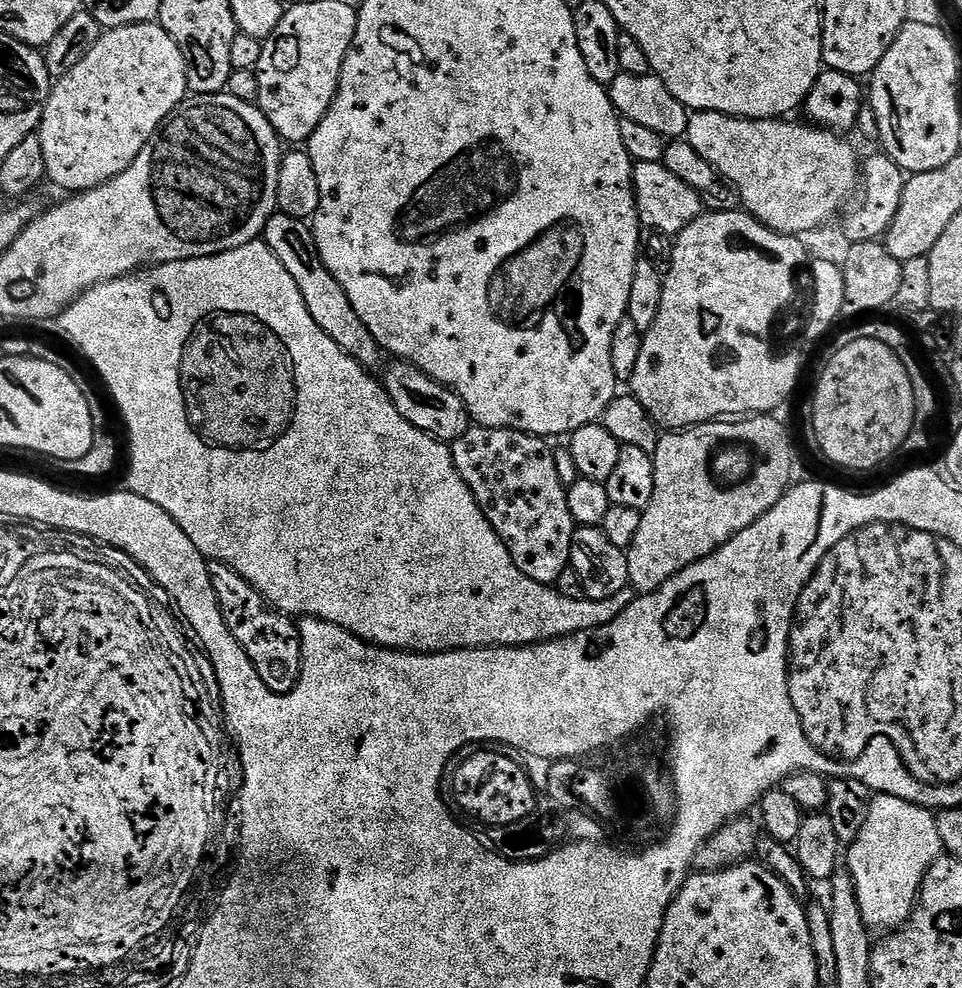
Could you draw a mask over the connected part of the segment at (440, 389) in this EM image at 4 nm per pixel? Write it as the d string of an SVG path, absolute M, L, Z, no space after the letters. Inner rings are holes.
M392 362L392 365L387 365L387 370L388 373L382 376L384 390L394 402L395 409L416 429L438 440L451 442L460 438L471 427L472 419L465 404L445 384L431 380L411 364L403 362Z

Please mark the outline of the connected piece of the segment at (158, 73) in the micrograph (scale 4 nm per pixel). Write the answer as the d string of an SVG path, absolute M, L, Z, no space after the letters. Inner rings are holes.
M159 23L107 29L94 50L90 50L70 74L59 77L48 95L38 129L42 154L46 157L47 179L65 188L68 194L88 192L114 179L130 167L134 158L138 158L146 142L159 132L160 125L173 110L185 103L189 92L183 52Z

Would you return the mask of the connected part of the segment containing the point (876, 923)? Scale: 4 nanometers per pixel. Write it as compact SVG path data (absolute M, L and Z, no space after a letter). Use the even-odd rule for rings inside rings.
M893 796L871 797L865 825L846 852L846 868L854 878L858 906L869 929L895 930L908 921L924 876L941 855L933 809Z

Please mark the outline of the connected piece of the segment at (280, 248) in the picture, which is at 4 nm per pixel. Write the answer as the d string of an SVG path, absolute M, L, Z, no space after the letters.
M276 212L264 227L262 238L267 247L286 267L287 273L298 286L299 293L302 294L307 312L314 322L317 322L319 328L362 368L372 372L377 371L376 368L380 366L382 368L384 354L380 345L366 329L365 323L358 318L357 311L350 305L341 283L324 268L311 227L303 220Z

